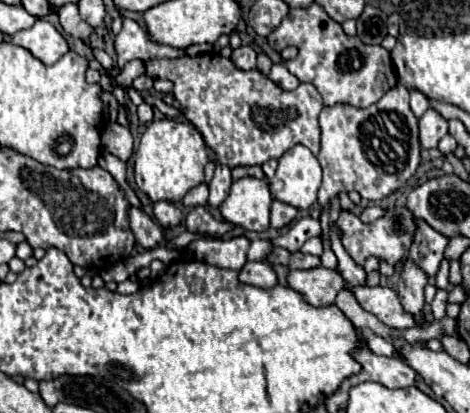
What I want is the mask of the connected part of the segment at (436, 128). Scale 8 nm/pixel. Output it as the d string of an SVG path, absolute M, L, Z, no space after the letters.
M428 109L420 119L420 143L424 149L436 147L438 141L448 133L448 121L436 111Z

